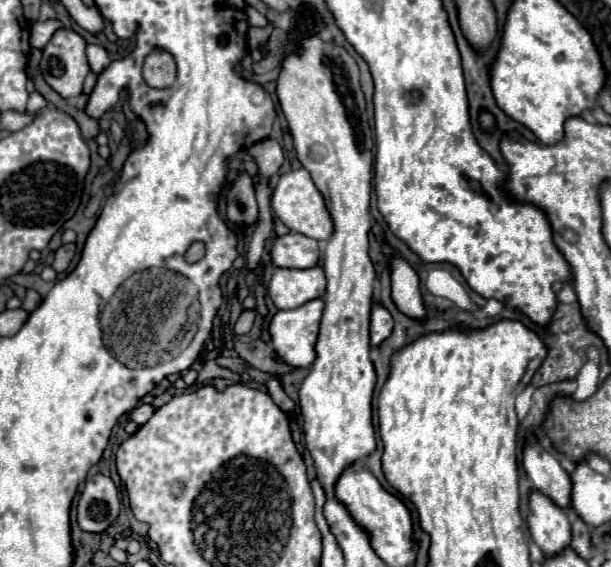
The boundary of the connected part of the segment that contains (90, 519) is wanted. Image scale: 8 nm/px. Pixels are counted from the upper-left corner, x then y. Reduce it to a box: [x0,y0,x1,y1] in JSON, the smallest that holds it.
[77,473,119,533]

